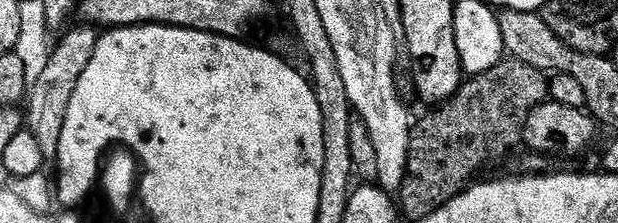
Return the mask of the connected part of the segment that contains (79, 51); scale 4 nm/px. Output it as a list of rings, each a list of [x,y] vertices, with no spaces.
[[[81,25],[72,31],[67,30],[62,36],[62,41],[55,44],[47,67],[43,70],[36,85],[31,87],[28,97],[29,109],[26,109],[26,127],[36,138],[40,147],[43,160],[52,161],[57,158],[60,133],[63,132],[64,117],[67,116],[68,105],[71,104],[72,95],[76,85],[92,59],[99,32],[90,25]]]

